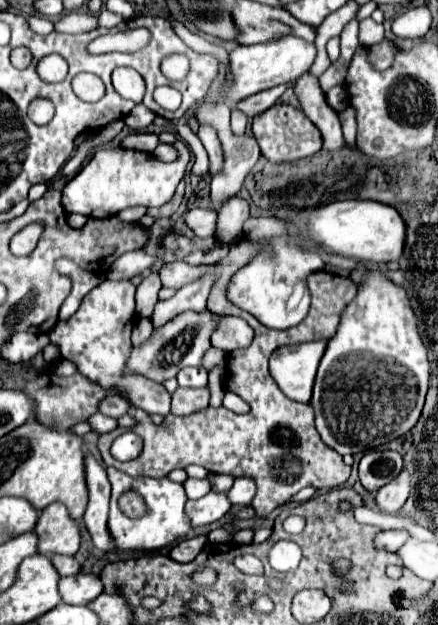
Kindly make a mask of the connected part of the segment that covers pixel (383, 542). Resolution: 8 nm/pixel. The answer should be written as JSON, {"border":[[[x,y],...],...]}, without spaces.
{"border":[[[380,531],[374,537],[374,547],[384,551],[396,551],[410,535],[406,531]]]}

